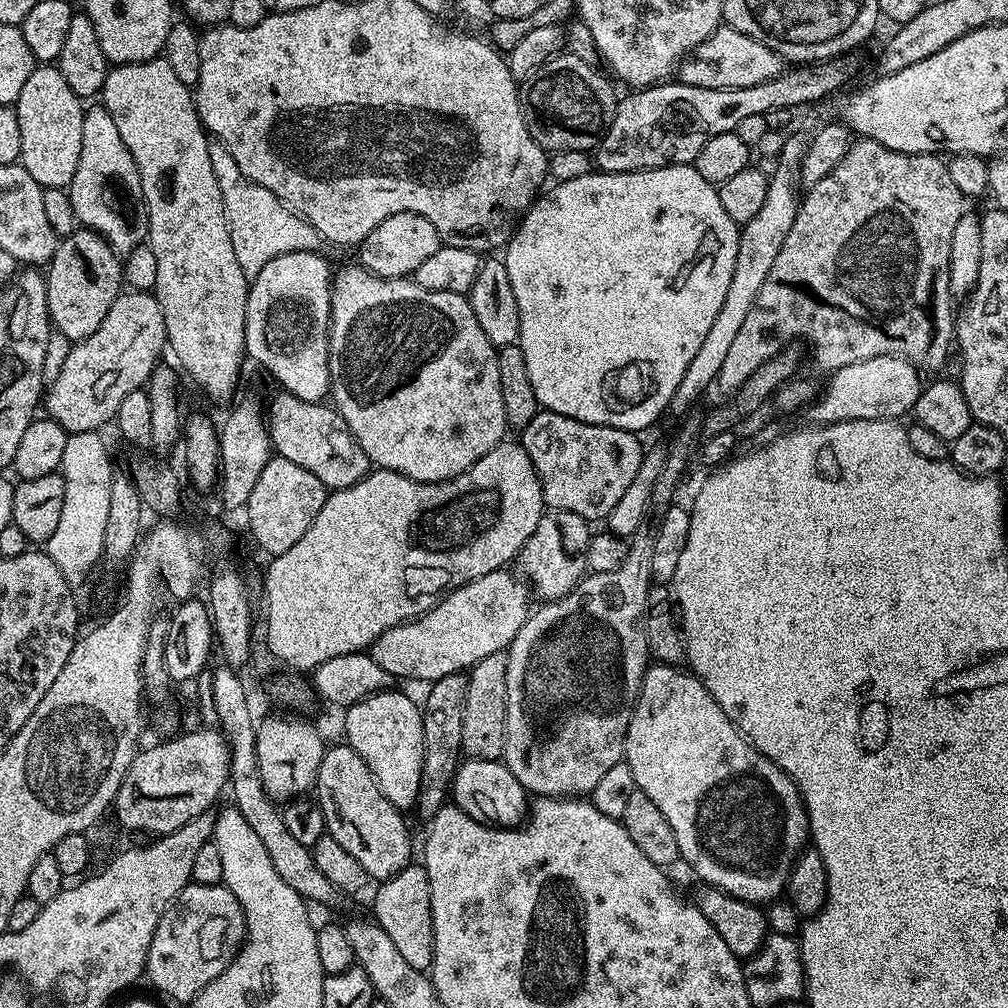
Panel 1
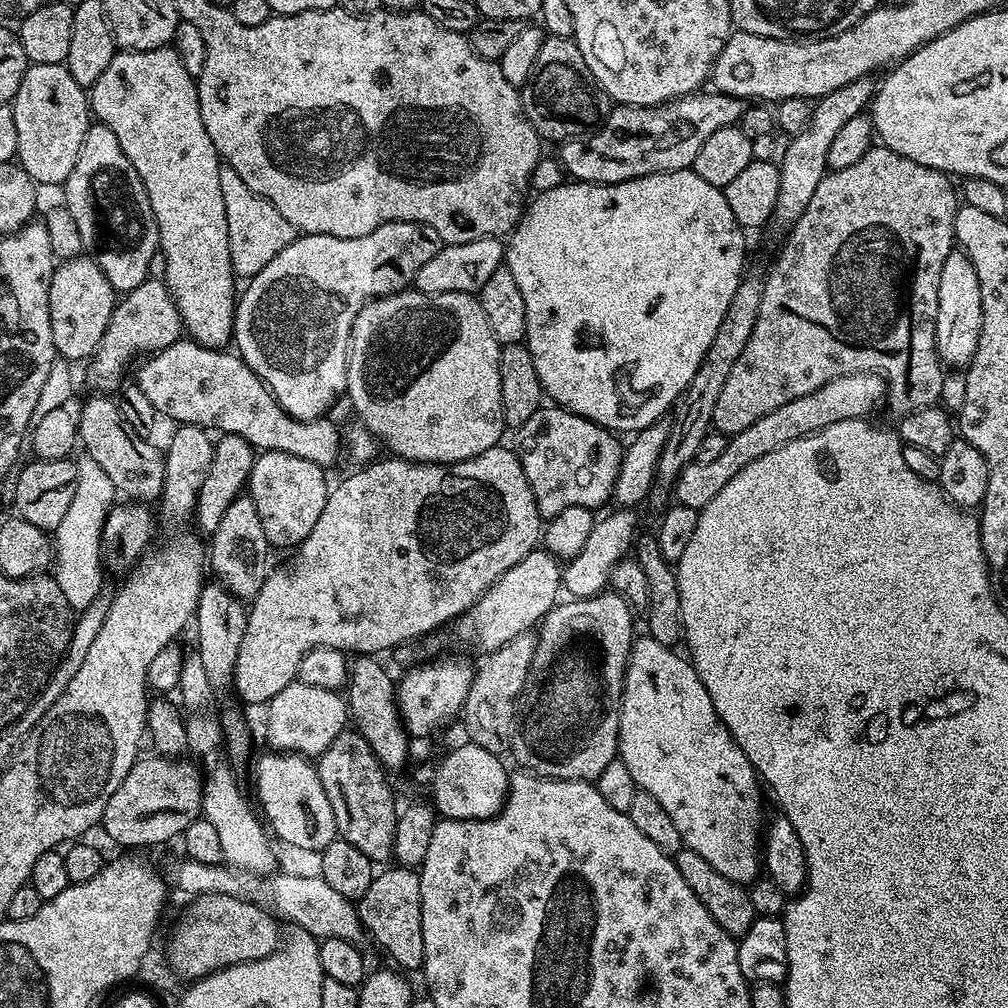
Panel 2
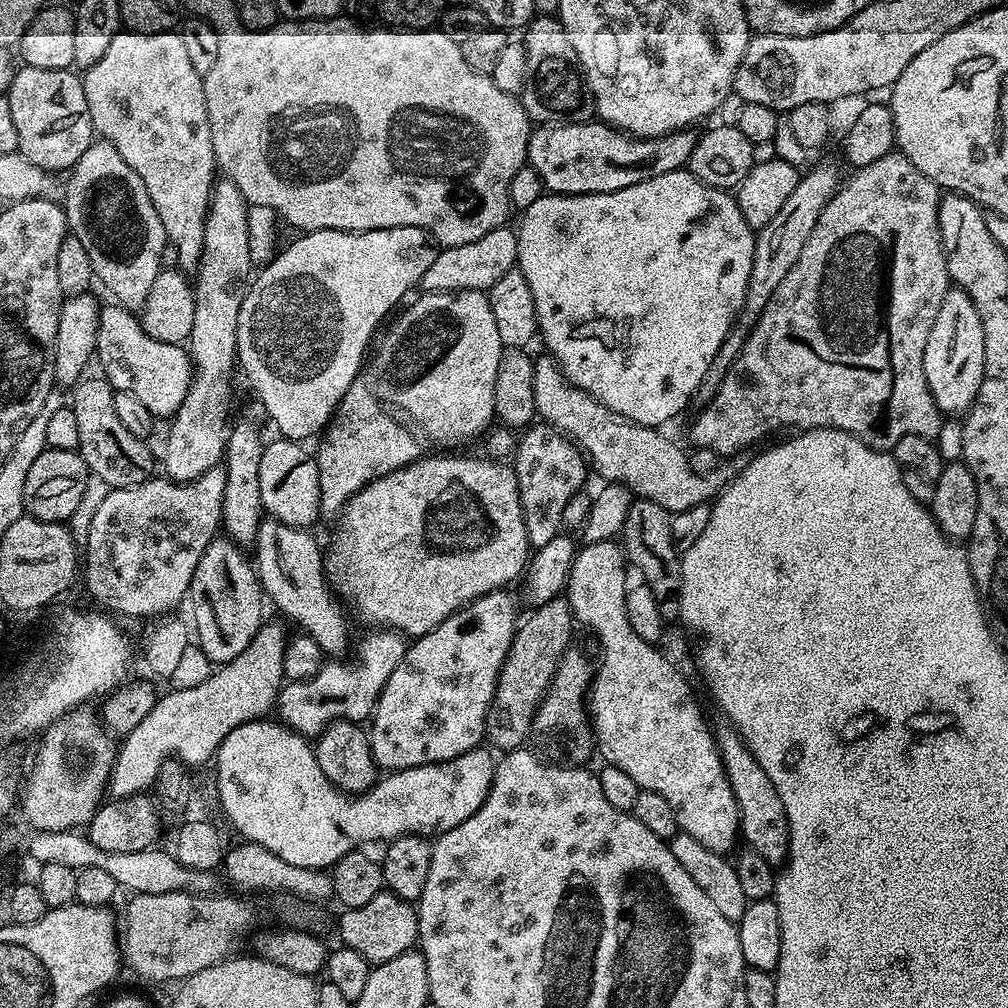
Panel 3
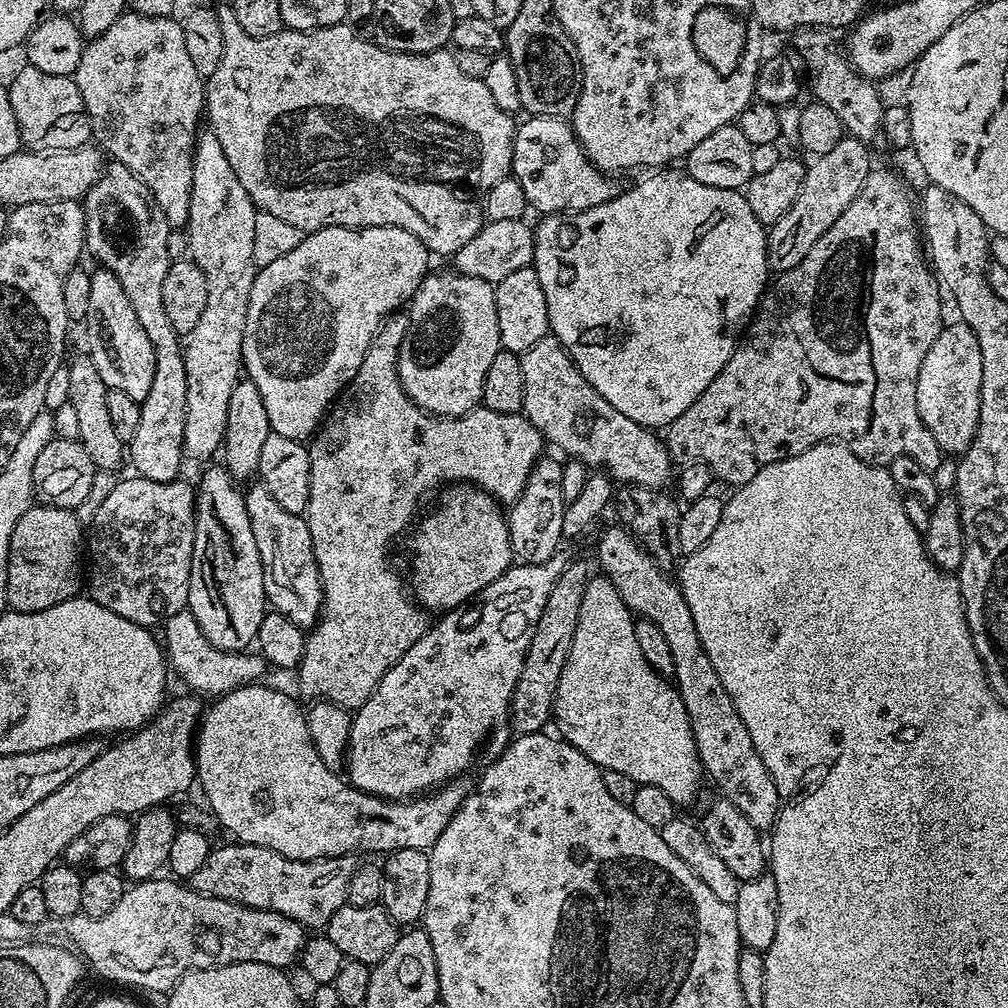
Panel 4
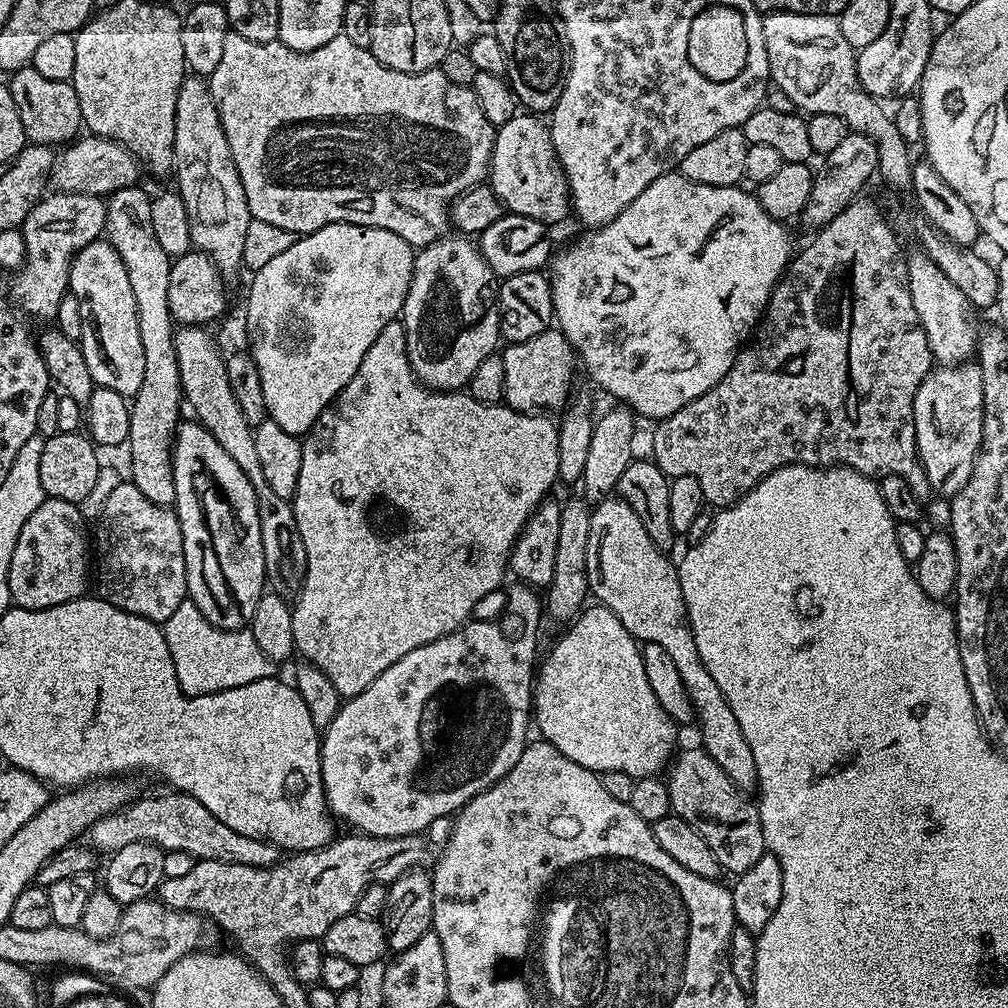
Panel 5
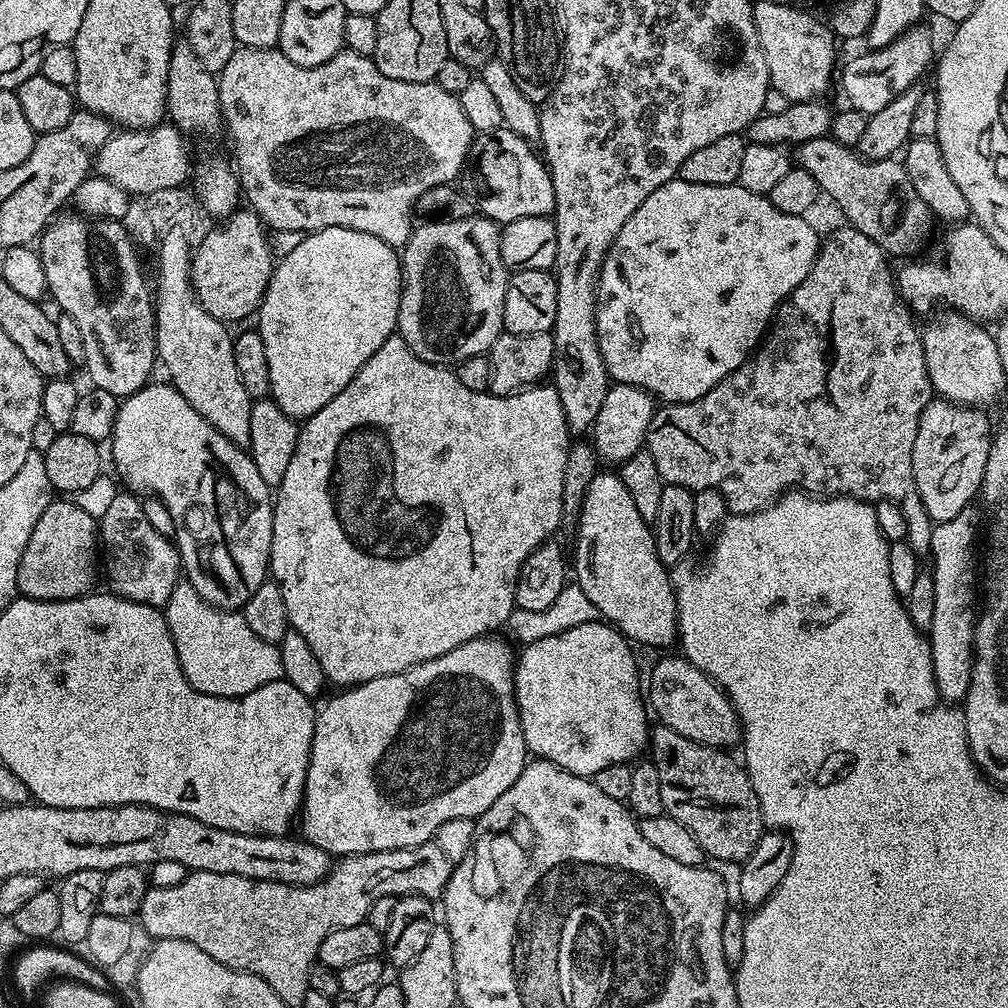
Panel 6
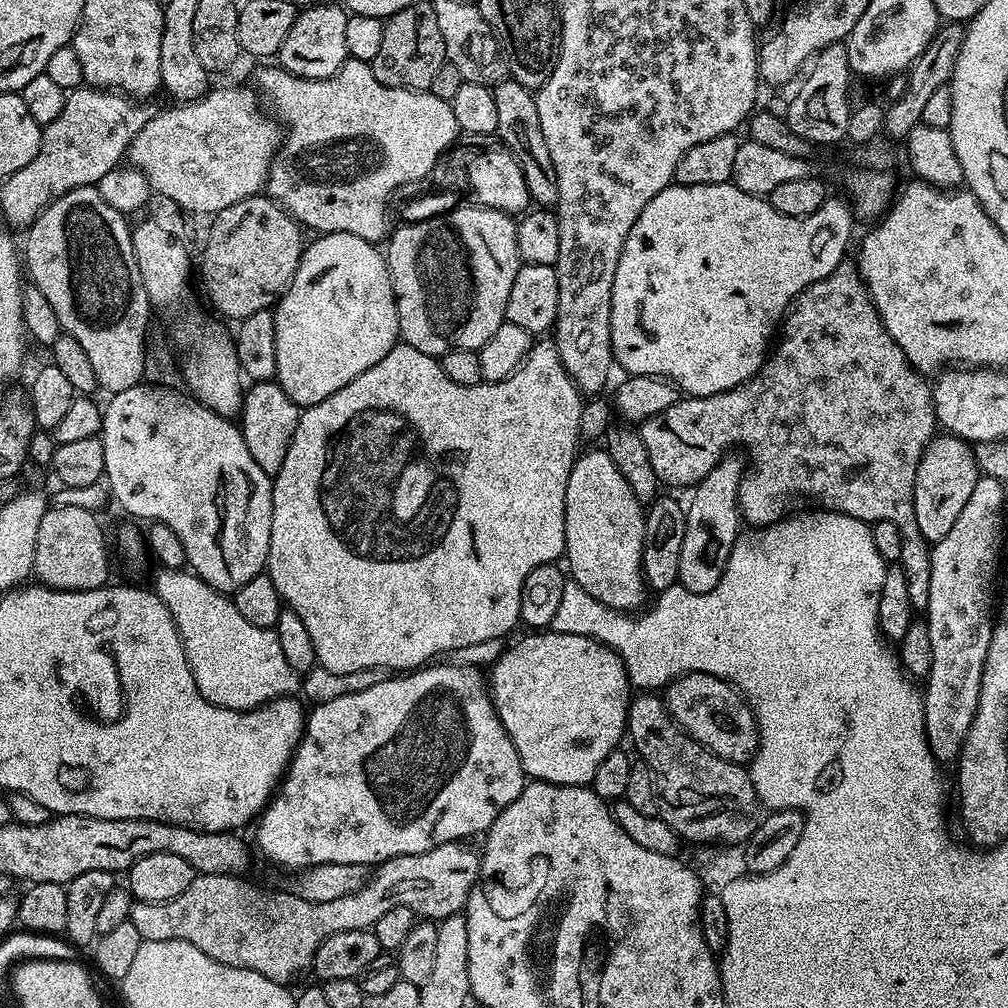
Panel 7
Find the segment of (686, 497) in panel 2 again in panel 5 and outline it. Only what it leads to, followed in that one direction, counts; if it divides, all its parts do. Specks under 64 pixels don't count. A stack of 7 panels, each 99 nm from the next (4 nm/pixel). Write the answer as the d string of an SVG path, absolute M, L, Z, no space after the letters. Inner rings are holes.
M559 327L547 328L526 342L508 344L502 352L502 366L506 369L503 403L516 412L563 409L566 404L564 395L572 388L572 375L578 372L578 358L572 344L564 337Z

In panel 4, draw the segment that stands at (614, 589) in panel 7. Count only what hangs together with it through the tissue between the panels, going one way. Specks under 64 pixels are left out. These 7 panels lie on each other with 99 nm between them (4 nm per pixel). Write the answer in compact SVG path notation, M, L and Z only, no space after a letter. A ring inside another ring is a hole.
M623 526L615 527L606 529L600 536L600 545L596 548L599 571L611 580L632 613L654 622L654 626L666 634L670 658L674 658L672 676L690 718L701 769L707 779L709 776L720 787L719 795L746 814L750 826L758 830L772 829L780 809L778 786L774 786L776 777L770 774L766 762L762 762L760 752L754 750L750 730L746 730L746 722L738 718L738 710L734 710L722 678L718 678L718 670L714 670L714 662L710 662L706 654L704 640L698 638L696 617L690 614L688 600L679 583L656 565L636 537Z

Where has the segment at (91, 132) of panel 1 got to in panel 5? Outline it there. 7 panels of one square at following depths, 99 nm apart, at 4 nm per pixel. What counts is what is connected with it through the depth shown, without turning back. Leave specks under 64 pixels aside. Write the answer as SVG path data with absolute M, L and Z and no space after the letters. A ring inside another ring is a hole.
M133 186L130 188L123 188L117 192L112 193L106 200L108 209L106 210L106 226L104 227L104 236L108 243L114 246L114 250L118 250L118 258L122 258L122 262L126 266L126 274L130 274L130 287L134 290L134 306L138 310L138 331L142 334L142 358L144 359L144 365L142 366L142 386L138 386L135 396L131 397L130 407L132 413L130 414L130 434L128 435L128 442L126 445L126 451L132 455L132 476L130 476L130 482L134 486L138 486L138 490L146 498L150 498L150 502L154 502L158 506L167 508L175 505L176 495L174 494L174 474L172 473L172 445L175 441L178 431L178 425L181 423L182 417L180 417L180 404L182 408L182 401L184 400L184 391L180 385L180 375L178 374L178 354L174 350L174 338L176 337L177 325L172 319L170 314L170 270L172 269L172 260L168 256L165 250L162 250L158 244L157 235L154 234L154 225L151 221L151 204L149 194L143 192L140 186Z

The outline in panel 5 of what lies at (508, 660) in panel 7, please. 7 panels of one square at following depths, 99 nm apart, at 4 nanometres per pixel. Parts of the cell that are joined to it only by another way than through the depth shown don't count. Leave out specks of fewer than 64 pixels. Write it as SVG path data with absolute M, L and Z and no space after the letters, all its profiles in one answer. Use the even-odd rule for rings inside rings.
M599 602L593 603L593 605L593 608L585 607L580 615L567 625L568 633L549 650L545 660L543 657L539 661L538 671L534 677L535 731L537 728L540 731L537 733L547 744L554 746L554 750L562 750L562 754L566 754L566 758L570 758L570 762L578 762L578 766L586 766L597 774L610 770L622 770L622 774L630 774L634 778L639 778L663 773L669 767L678 748L676 745L678 726L668 717L666 710L662 710L662 706L658 706L658 698L654 698L654 690L650 690L650 682L646 682L646 670L642 666L644 654L641 645L632 637L630 630L626 630L626 626L622 626L622 622L618 622L618 614L614 614L614 610L604 607Z

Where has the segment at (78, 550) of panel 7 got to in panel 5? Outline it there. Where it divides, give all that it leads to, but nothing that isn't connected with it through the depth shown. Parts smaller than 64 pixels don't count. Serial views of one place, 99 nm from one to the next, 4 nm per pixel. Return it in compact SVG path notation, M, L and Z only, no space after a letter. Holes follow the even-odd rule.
M47 497L34 510L15 542L11 555L8 585L15 607L48 609L66 601L81 599L86 588L86 572L90 570L90 556L86 554L86 527L79 505L64 499Z

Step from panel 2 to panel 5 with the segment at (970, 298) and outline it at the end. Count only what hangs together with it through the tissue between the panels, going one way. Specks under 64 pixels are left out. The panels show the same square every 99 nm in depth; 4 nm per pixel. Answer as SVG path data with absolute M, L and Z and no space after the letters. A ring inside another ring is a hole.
M965 362L933 367L914 394L916 455L938 497L951 498L966 486L982 446L984 395L979 363Z

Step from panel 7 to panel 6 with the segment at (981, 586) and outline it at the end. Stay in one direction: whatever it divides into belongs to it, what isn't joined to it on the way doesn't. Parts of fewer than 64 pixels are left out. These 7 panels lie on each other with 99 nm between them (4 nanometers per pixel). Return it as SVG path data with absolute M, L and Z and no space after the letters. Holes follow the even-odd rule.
M964 511L954 518L950 518L946 522L936 524L932 529L932 546L930 549L930 571L932 574L932 581L934 582L934 622L932 623L930 631L927 633L926 639L932 646L930 659L934 662L934 678L936 679L936 691L941 700L945 702L963 701L964 697L968 695L968 688L972 684L972 643L974 642L974 634L976 633L976 618L978 615L977 609L972 609L972 603L977 603L978 600L978 552L976 556L976 520L971 516L971 511Z

